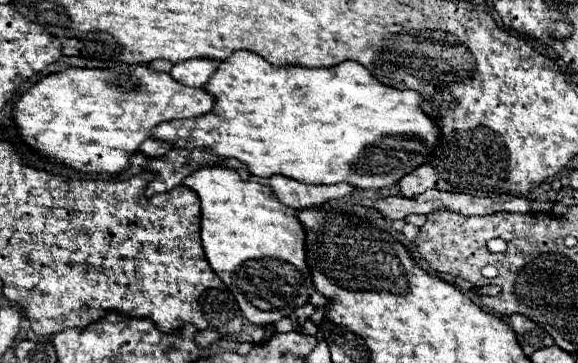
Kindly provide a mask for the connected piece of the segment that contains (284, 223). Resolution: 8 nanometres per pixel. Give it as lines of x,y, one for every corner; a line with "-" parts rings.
203,167
183,181
185,187
193,189
201,199
201,241
205,257
213,271
235,295
243,317
253,325
277,323
289,317
299,305
309,303
315,291
311,271
305,255
305,229
297,217
297,209
283,205
267,185
257,181
243,181
235,169
229,167

